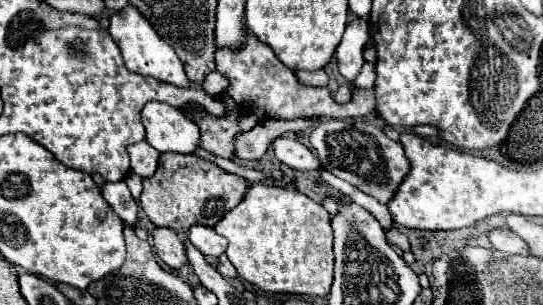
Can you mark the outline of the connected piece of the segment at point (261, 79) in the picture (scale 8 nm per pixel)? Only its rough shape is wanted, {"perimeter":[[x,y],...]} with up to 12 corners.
{"perimeter":[[246,30],[240,50],[216,48],[224,116],[182,112],[200,148],[234,160],[262,120],[366,116],[372,90],[336,104],[304,86]]}

